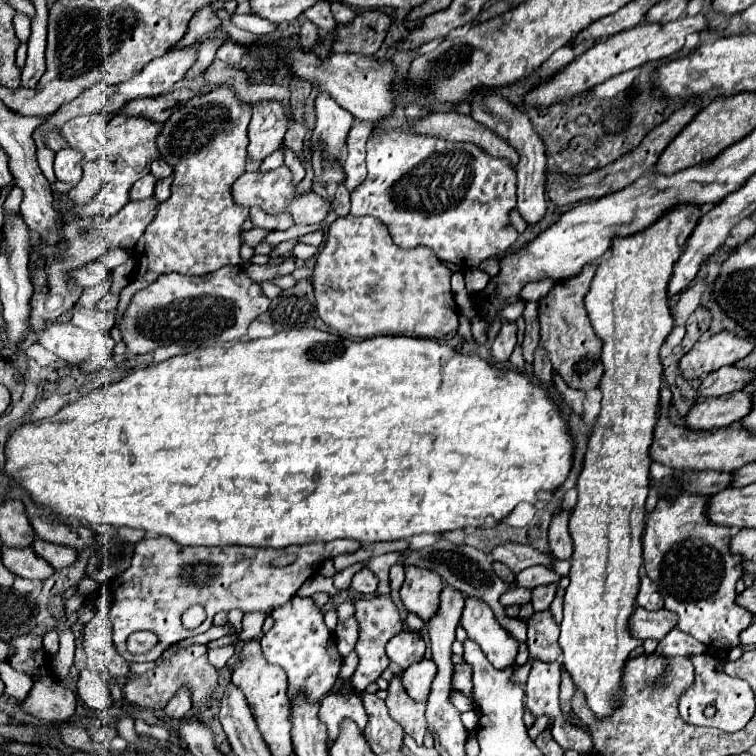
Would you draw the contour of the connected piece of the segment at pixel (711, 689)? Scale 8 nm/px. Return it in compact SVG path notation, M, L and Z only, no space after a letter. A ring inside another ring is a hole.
M693 654L689 656L693 666L695 666L695 680L691 684L691 688L687 688L683 692L683 696L679 698L679 714L687 724L695 724L695 726L715 726L723 732L737 732L741 728L745 728L745 724L751 720L751 716L755 714L755 696L751 692L751 686L745 680L733 678L729 674L725 674L723 670L723 662L717 660L713 654ZM713 702L715 706L715 714L713 718L705 716L705 708Z

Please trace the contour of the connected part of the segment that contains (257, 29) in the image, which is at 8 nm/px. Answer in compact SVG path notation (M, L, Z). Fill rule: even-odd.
M233 14L230 15L230 20L237 27L257 36L264 36L272 33L278 27L278 24L273 24L254 14Z

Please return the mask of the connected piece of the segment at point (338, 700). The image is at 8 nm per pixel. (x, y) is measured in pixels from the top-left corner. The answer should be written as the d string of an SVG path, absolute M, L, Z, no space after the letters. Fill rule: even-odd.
M331 692L321 700L319 720L327 726L327 746L331 746L339 736L343 720L351 720L359 726L359 730L363 730L367 724L367 714L359 696L341 696L337 692Z

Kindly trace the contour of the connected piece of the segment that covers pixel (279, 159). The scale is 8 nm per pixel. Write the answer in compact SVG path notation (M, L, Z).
M281 146L279 150L275 150L275 154L271 154L271 156L267 156L267 158L263 160L263 164L261 164L261 170L263 170L263 172L267 172L267 170L273 170L273 168L281 166L283 162L285 162L285 148Z

